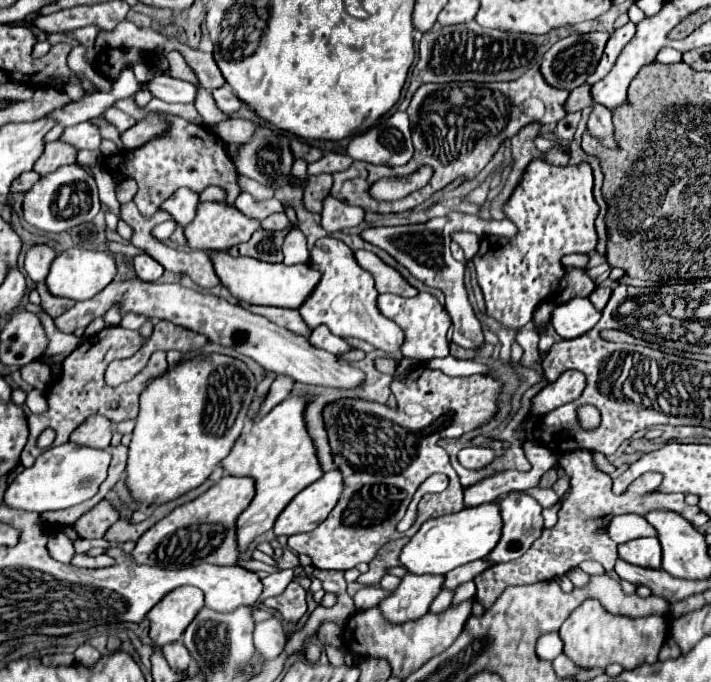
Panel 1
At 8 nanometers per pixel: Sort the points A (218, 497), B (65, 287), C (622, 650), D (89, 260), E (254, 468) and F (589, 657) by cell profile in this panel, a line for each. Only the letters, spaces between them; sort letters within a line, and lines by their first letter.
A
B D
C F
E

